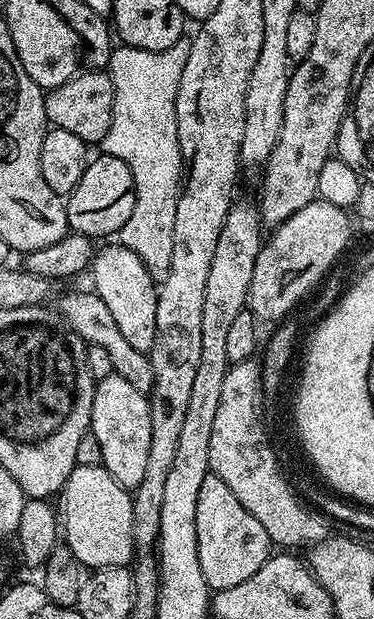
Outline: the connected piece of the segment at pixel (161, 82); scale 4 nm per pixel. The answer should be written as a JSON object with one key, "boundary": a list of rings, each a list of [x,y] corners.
{"boundary":[[[187,37],[180,38],[162,52],[146,52],[120,44],[113,49],[106,67],[112,76],[114,112],[102,150],[130,168],[136,189],[134,212],[130,212],[130,220],[122,224],[118,242],[146,264],[153,280],[163,280],[170,272],[170,252],[174,248],[174,212],[182,185],[176,97],[182,68],[186,68],[186,56],[190,56]]]}

